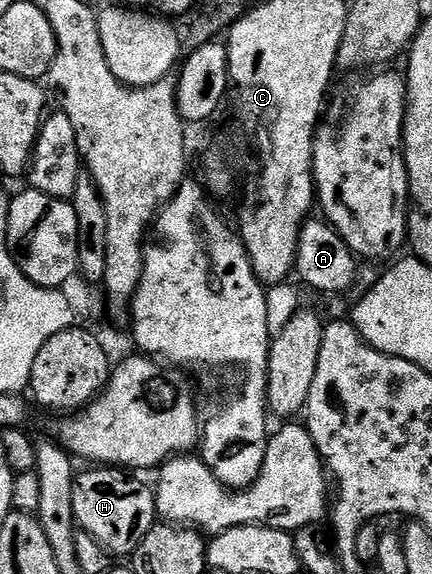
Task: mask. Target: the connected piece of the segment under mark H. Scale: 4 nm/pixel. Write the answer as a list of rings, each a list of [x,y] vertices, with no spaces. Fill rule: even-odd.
[[[95,466],[92,472],[80,471],[73,486],[73,514],[76,525],[101,542],[112,557],[130,557],[157,523],[152,485],[142,484],[138,475],[118,466]]]

